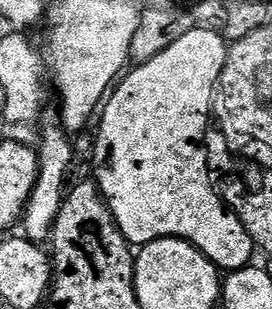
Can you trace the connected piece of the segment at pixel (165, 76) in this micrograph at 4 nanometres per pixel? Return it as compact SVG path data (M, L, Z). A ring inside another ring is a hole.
M205 26L190 30L190 34L178 38L174 46L166 46L166 50L158 54L158 58L150 58L150 62L135 65L131 69L133 72L129 71L115 85L101 126L94 132L94 179L129 244L143 246L162 236L177 236L180 240L190 241L225 273L249 267L253 263L252 252L254 253L252 235L235 212L224 203L217 185L212 185L208 152L204 149L204 135L208 132L208 124L210 128L216 83L226 66L228 49L229 45L215 27Z

